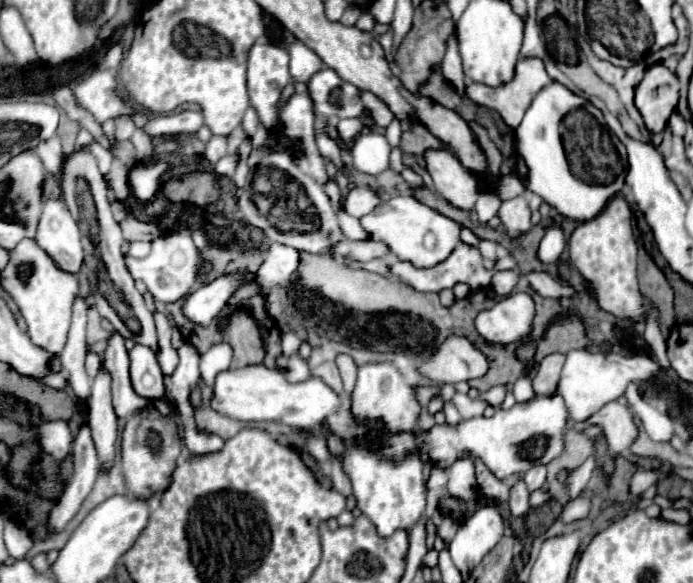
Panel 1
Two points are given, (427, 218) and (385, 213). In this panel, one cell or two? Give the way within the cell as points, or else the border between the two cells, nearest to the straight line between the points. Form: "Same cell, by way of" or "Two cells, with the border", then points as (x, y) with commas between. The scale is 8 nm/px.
Same cell, by way of (406, 216)

